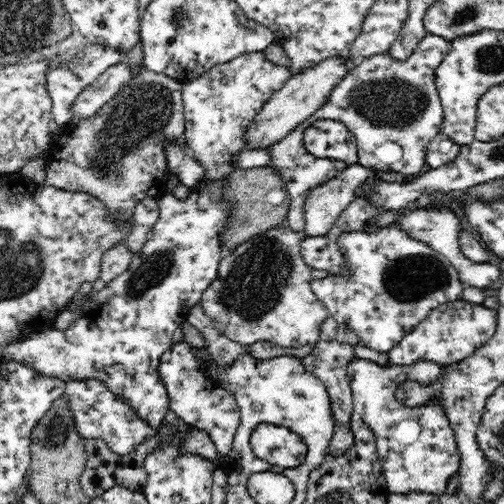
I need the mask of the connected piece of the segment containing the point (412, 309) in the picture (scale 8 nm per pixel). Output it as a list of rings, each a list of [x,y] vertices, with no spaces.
[[[397,223],[371,233],[362,230],[343,232],[338,237],[337,245],[343,254],[346,272],[342,272],[342,275],[329,274],[321,280],[314,280],[310,288],[325,305],[330,317],[337,322],[348,320],[354,332],[362,338],[361,344],[378,352],[388,353],[438,306],[461,300],[466,287],[458,271],[445,256],[432,250],[427,244],[414,240]]]

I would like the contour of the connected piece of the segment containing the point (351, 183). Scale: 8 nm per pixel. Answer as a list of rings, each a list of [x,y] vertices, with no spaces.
[[[360,163],[344,165],[344,168],[335,176],[310,188],[303,202],[303,215],[305,216],[305,228],[303,230],[306,236],[324,236],[338,220],[340,213],[355,200],[357,188],[363,182],[373,180],[375,172],[374,169],[366,168]]]

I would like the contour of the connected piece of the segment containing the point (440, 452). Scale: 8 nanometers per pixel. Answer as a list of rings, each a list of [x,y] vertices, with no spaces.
[[[355,357],[347,364],[348,383],[352,387],[354,412],[362,417],[367,428],[373,432],[377,441],[377,453],[387,488],[390,493],[406,494],[410,492],[426,492],[428,495],[441,496],[448,488],[448,480],[458,476],[460,472],[461,456],[458,451],[452,427],[447,416],[443,414],[441,404],[428,402],[414,408],[402,405],[396,398],[395,389],[406,380],[418,381],[423,385],[432,384],[442,374],[442,368],[437,362],[418,360],[410,365],[394,365],[390,362],[386,366],[377,362]]]

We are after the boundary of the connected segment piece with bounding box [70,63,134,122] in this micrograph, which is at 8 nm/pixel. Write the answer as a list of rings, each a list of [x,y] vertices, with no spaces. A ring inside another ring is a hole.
[[[127,63],[115,64],[100,73],[94,82],[83,88],[80,96],[73,100],[70,108],[72,122],[94,116],[99,108],[114,98],[122,90],[121,86],[133,76],[133,70]]]

